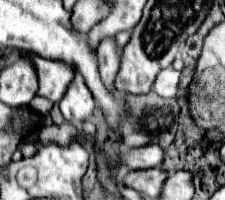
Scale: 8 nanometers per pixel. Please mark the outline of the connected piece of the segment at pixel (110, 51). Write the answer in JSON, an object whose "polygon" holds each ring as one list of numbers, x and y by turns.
{"polygon":[[109,37,105,39,99,47,97,47,97,61,99,61,99,75,103,79,103,85,107,85,107,91,115,93,113,89,113,79,119,71,119,63,121,63,121,55,115,47,115,39]]}

